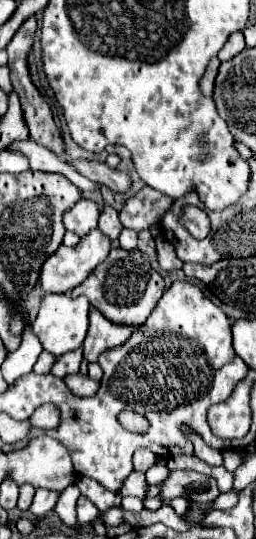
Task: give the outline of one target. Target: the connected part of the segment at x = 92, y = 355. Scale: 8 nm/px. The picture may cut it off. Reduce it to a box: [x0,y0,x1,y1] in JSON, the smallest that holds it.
[82,307,136,363]

